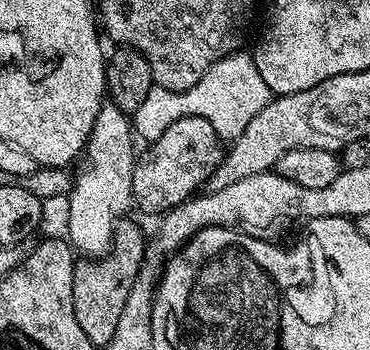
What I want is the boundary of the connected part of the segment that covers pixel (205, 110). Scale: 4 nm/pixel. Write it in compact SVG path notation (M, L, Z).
M235 51L222 57L214 64L208 72L192 87L177 93L171 89L165 89L155 85L152 91L148 91L148 96L144 98L144 103L136 107L132 115L132 128L143 142L149 143L156 140L172 123L185 117L199 117L208 119L212 127L216 127L216 135L221 137L223 142L233 142L235 137L239 137L256 119L256 115L272 99L272 94L268 83L260 79L260 71L256 71L256 63L253 56L246 51Z

